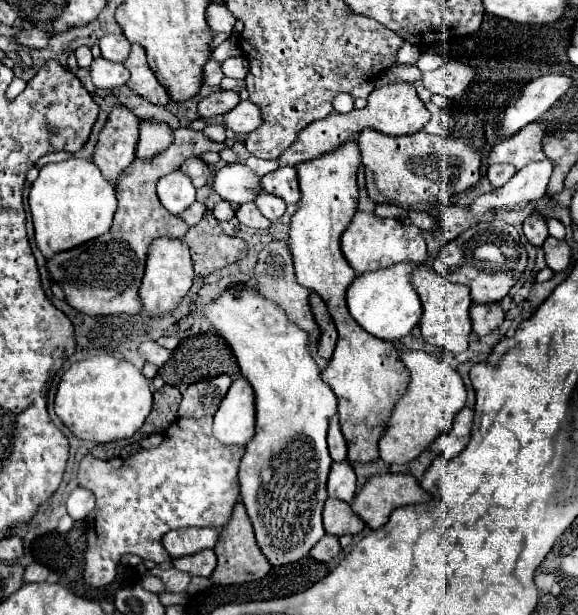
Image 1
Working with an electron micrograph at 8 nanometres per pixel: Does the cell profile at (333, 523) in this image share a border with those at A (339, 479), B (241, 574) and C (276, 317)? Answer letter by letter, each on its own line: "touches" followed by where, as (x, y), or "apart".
A: touches (339, 499)
B: apart
C: touches (322, 516)

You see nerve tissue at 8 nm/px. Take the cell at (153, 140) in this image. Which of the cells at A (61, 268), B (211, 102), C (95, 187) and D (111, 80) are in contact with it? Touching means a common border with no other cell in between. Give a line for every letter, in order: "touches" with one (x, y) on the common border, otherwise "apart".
A: touches (159, 152)
B: apart
C: apart
D: apart

